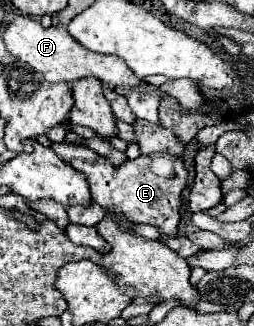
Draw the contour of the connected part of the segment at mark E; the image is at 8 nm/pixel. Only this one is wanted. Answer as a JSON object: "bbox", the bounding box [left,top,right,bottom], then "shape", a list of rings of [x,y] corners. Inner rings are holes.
{"bbox":[69,155,189,235],"shape":[[[99,155],[97,161],[69,161],[73,169],[81,171],[91,189],[91,197],[105,209],[119,211],[133,223],[147,223],[161,229],[163,235],[173,235],[179,225],[181,191],[187,185],[189,173],[181,157],[165,155],[139,155],[137,159],[127,159],[121,165],[113,165],[107,157]]]}

